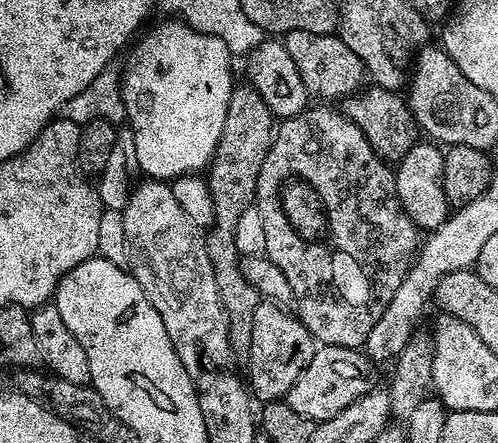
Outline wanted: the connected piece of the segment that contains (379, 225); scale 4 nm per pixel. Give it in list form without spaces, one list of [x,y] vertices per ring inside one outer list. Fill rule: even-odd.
[[[265,38],[261,44],[249,51],[247,61],[249,61],[248,83],[252,84],[259,94],[259,98],[263,98],[263,102],[267,102],[274,117],[293,116],[290,120],[285,120],[282,124],[280,121],[276,125],[273,143],[269,145],[269,153],[263,158],[261,167],[255,172],[255,176],[257,176],[257,184],[255,180],[255,196],[257,192],[255,206],[259,210],[259,218],[263,218],[263,230],[267,237],[265,255],[271,262],[275,262],[275,266],[279,266],[279,270],[283,270],[287,282],[291,282],[296,315],[318,345],[330,344],[331,346],[360,349],[368,338],[368,334],[371,333],[371,328],[379,322],[380,316],[387,310],[388,303],[395,295],[395,290],[398,290],[399,284],[403,282],[404,276],[415,260],[419,249],[419,237],[417,238],[419,229],[399,202],[396,175],[392,171],[384,172],[384,168],[387,168],[387,161],[373,149],[371,142],[367,142],[367,134],[363,134],[363,130],[359,130],[359,126],[355,126],[355,122],[351,122],[344,111],[336,112],[333,109],[336,107],[333,106],[317,106],[321,108],[309,108],[306,112],[301,112],[305,108],[305,103],[310,103],[311,97],[303,86],[303,78],[299,78],[299,70],[295,67],[291,54],[287,54],[285,45],[280,39]],[[345,232],[349,234],[347,248],[343,248],[343,234]]]

